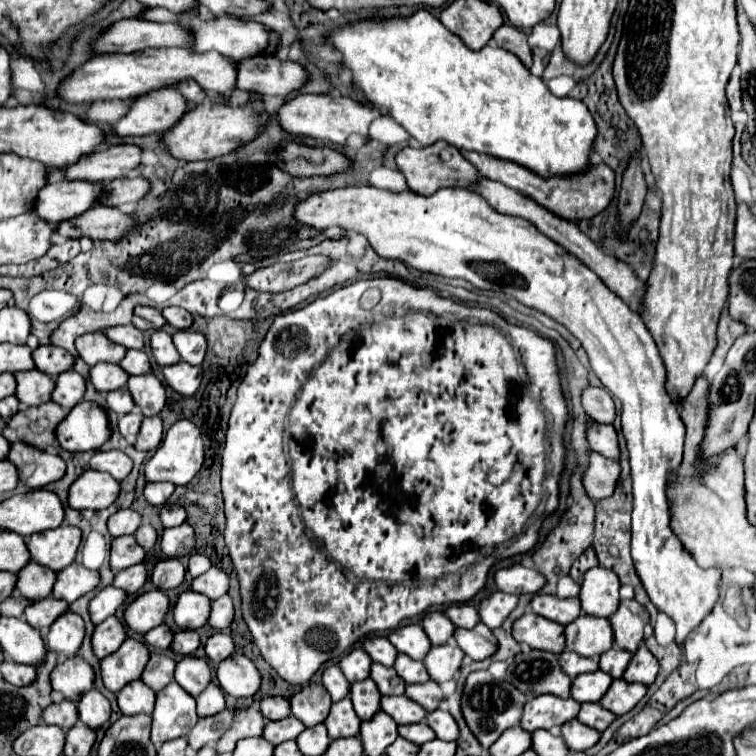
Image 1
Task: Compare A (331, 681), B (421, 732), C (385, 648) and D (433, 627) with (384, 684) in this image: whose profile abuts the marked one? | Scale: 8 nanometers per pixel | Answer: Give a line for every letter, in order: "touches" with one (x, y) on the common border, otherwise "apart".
A: apart
B: apart
C: touches (383, 664)
D: apart

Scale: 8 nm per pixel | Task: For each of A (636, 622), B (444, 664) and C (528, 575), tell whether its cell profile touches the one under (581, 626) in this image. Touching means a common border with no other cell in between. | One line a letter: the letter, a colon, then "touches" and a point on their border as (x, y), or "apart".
A: touches (612, 631)
B: apart
C: apart

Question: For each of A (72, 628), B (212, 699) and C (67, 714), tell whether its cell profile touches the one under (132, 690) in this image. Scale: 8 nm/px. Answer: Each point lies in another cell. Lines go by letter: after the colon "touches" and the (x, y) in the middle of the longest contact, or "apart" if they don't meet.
A: apart
B: apart
C: apart

